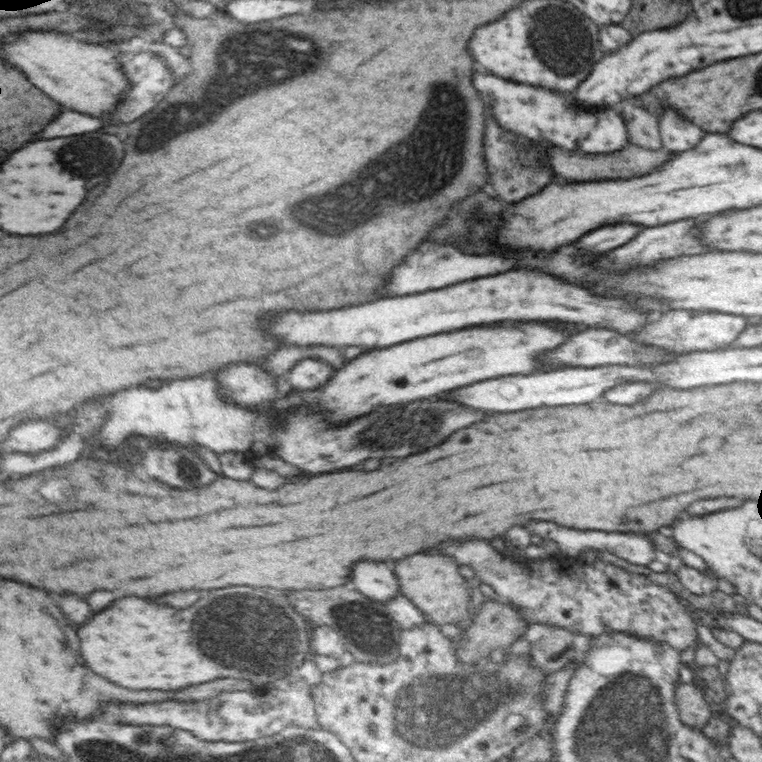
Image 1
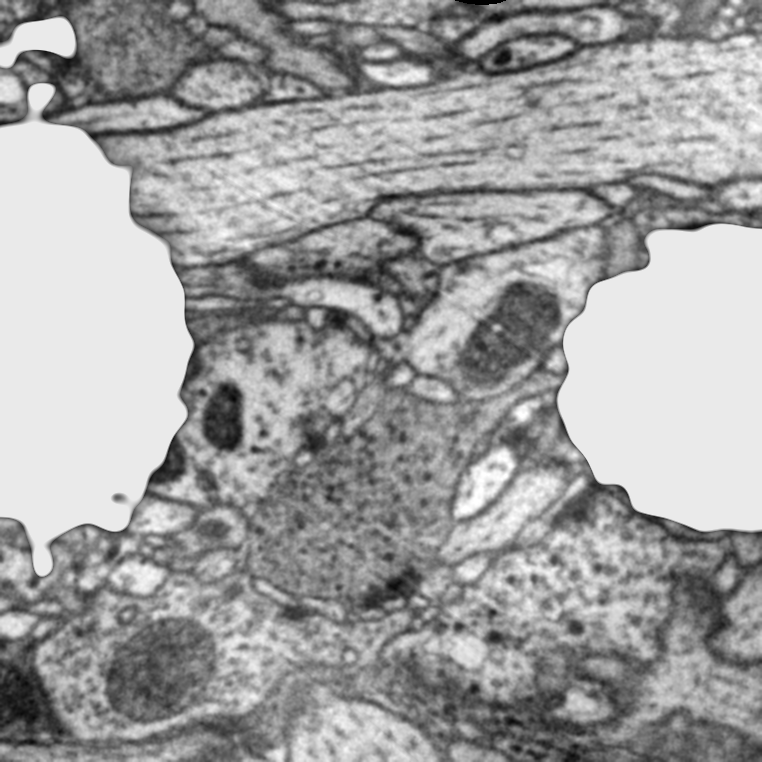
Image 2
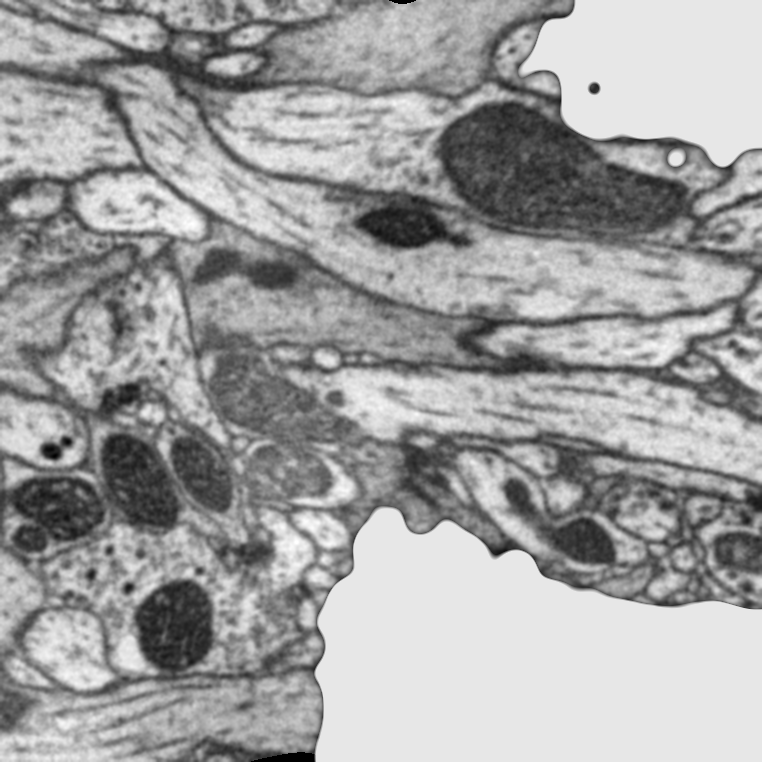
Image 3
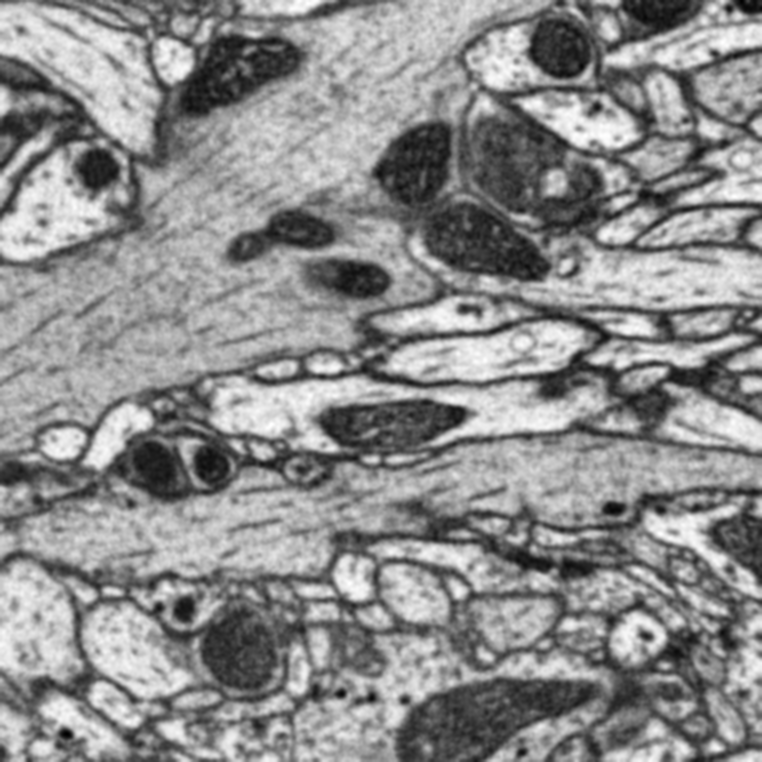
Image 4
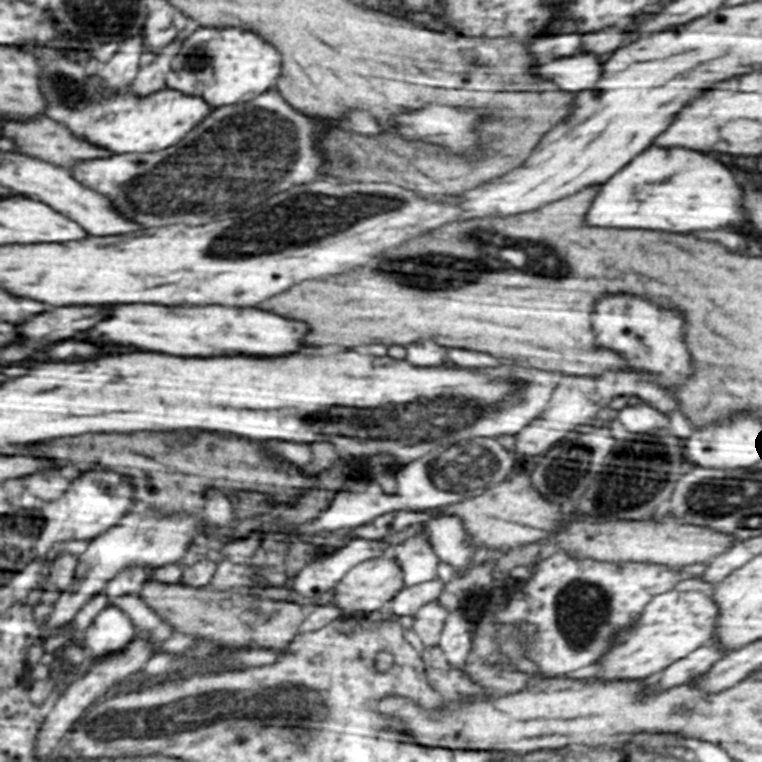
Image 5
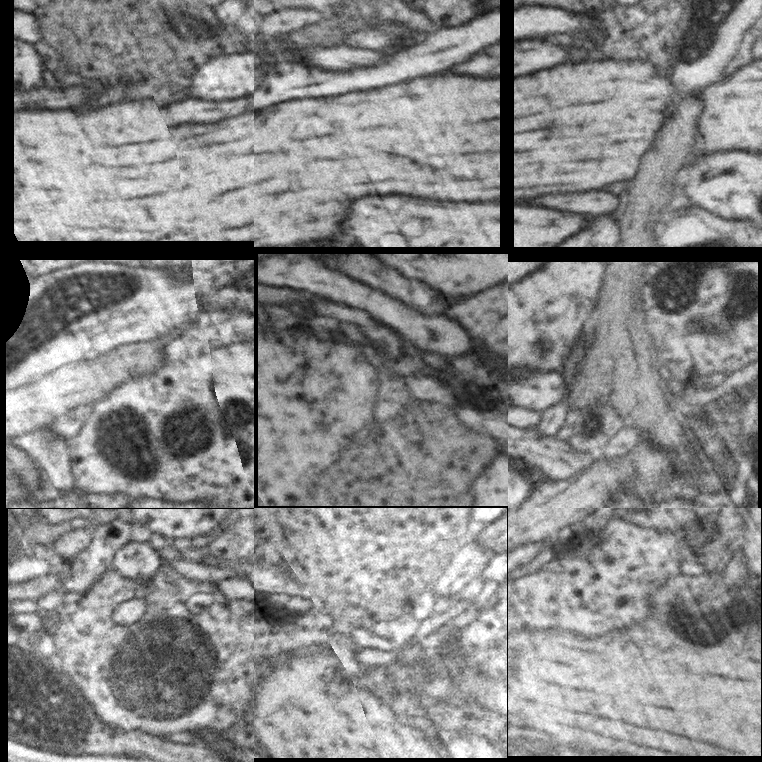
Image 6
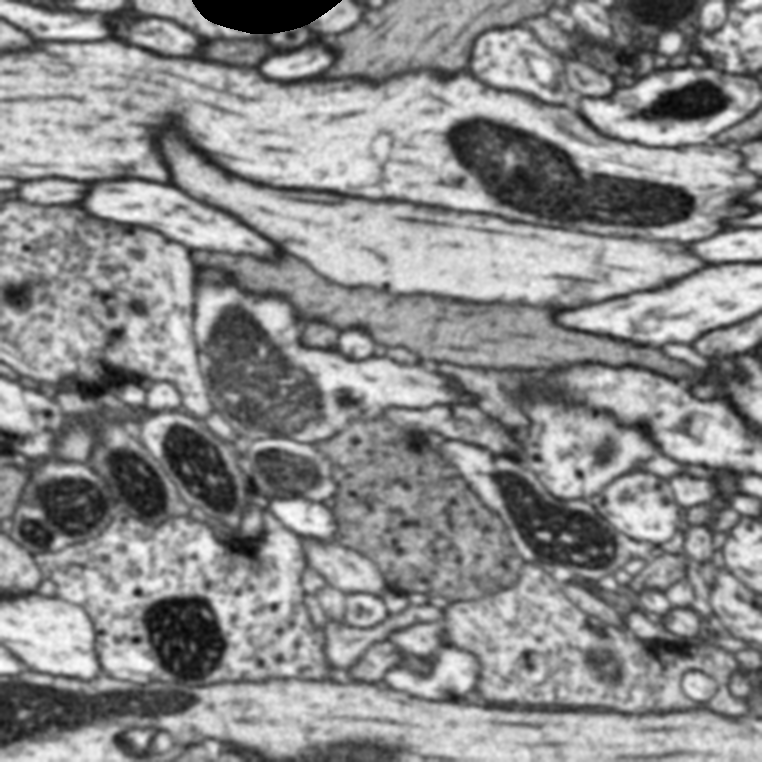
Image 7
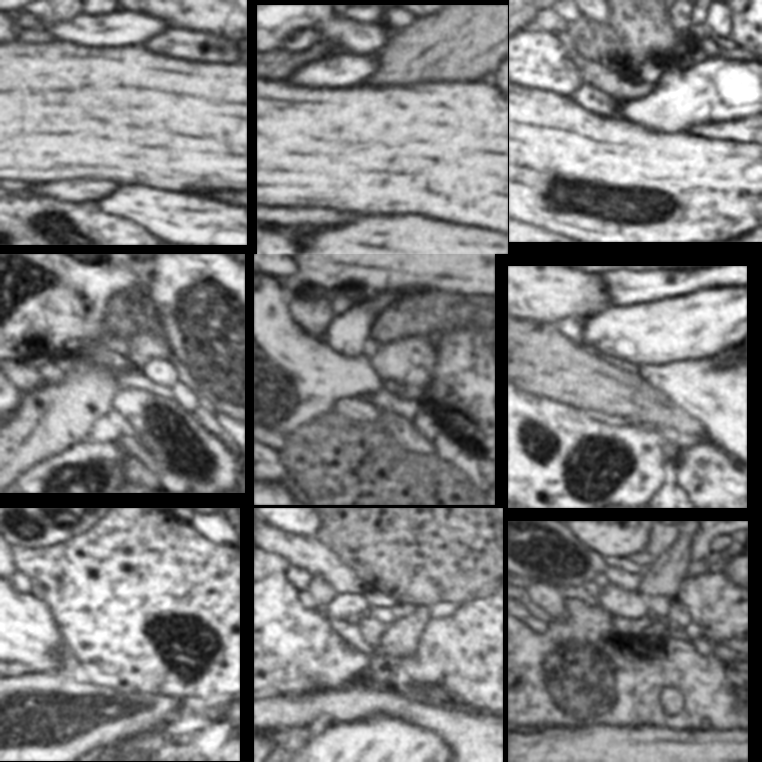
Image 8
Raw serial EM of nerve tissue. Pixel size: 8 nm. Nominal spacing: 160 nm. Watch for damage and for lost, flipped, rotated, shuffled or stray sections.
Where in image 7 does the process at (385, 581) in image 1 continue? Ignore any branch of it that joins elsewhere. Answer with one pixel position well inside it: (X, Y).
(310, 519)

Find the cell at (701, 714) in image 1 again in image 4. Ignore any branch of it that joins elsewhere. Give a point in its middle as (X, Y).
(423, 731)

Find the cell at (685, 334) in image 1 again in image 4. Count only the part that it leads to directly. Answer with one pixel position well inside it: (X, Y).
(713, 324)

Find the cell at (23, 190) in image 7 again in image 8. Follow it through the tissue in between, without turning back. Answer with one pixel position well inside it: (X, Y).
(81, 190)

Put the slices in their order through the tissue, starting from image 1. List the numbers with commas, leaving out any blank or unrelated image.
1, 4, 5, 3, 7, 8, 2, 6

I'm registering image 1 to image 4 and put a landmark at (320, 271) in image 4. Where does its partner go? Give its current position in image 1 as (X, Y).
(326, 270)

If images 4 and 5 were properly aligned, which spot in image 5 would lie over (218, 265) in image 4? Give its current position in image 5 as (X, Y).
(539, 260)

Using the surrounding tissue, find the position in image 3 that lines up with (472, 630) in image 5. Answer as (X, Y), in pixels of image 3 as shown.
(279, 619)

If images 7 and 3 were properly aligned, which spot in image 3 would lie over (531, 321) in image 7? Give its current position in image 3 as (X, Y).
(505, 336)

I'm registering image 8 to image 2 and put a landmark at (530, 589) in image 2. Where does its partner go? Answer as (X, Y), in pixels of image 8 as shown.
(210, 584)

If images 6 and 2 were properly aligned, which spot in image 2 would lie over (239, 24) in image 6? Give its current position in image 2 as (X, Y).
(216, 35)

